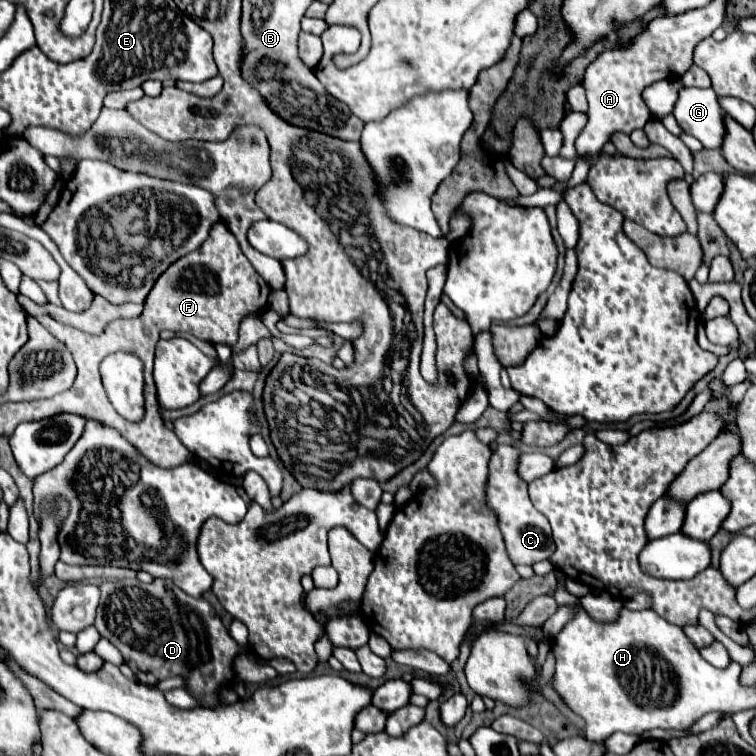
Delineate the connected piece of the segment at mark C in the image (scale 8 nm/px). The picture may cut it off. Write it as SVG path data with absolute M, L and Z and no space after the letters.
M499 445L493 451L493 457L489 461L489 477L485 485L485 499L487 505L495 511L497 523L505 541L505 549L513 565L533 565L537 561L545 561L555 551L555 543L551 537L551 525L549 521L531 505L527 495L527 483L517 475L521 451L511 445Z

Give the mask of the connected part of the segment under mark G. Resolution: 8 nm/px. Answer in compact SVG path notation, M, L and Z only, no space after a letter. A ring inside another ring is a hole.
M681 89L673 115L679 127L699 139L705 149L721 149L725 137L725 113L713 89Z

